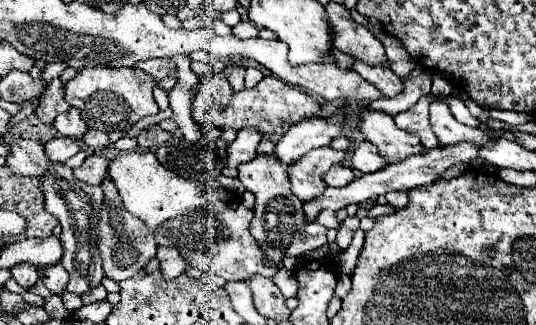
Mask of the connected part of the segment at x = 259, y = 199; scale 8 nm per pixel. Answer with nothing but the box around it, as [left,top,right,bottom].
[238,155,306,267]

